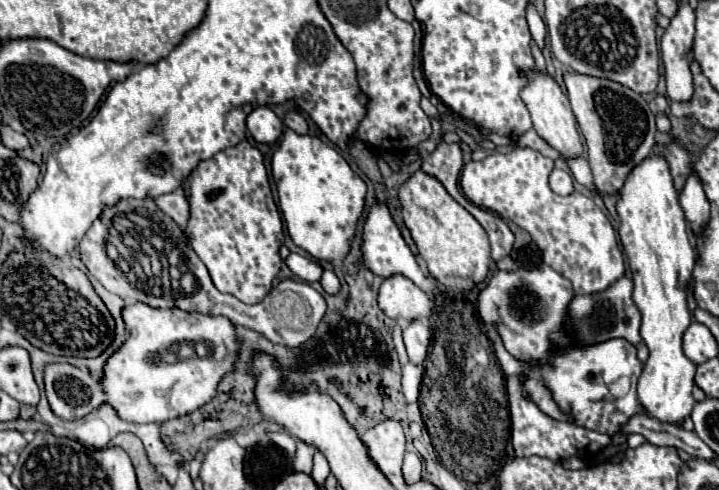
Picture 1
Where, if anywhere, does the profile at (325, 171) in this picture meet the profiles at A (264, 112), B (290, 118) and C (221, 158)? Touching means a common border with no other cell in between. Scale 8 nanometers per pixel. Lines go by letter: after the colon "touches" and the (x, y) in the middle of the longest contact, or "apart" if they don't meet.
A: touches (279, 137)
B: touches (295, 131)
C: touches (278, 208)

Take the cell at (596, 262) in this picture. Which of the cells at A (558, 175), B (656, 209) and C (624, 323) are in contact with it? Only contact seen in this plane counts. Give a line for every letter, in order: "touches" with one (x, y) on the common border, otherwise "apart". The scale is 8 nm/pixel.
A: touches (551, 188)
B: touches (618, 242)
C: touches (600, 290)

